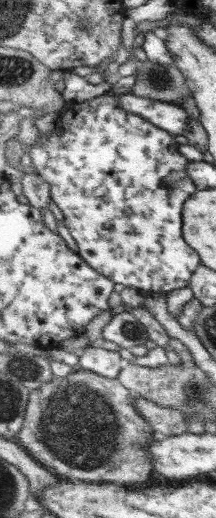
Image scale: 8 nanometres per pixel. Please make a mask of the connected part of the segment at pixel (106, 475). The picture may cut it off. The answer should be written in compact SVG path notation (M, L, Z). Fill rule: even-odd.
M81 369L69 377L53 378L39 389L30 391L25 424L18 434L22 447L42 465L61 478L91 483L137 484L156 474L146 448L155 440L154 428L135 407L135 395L119 379L105 378Z

